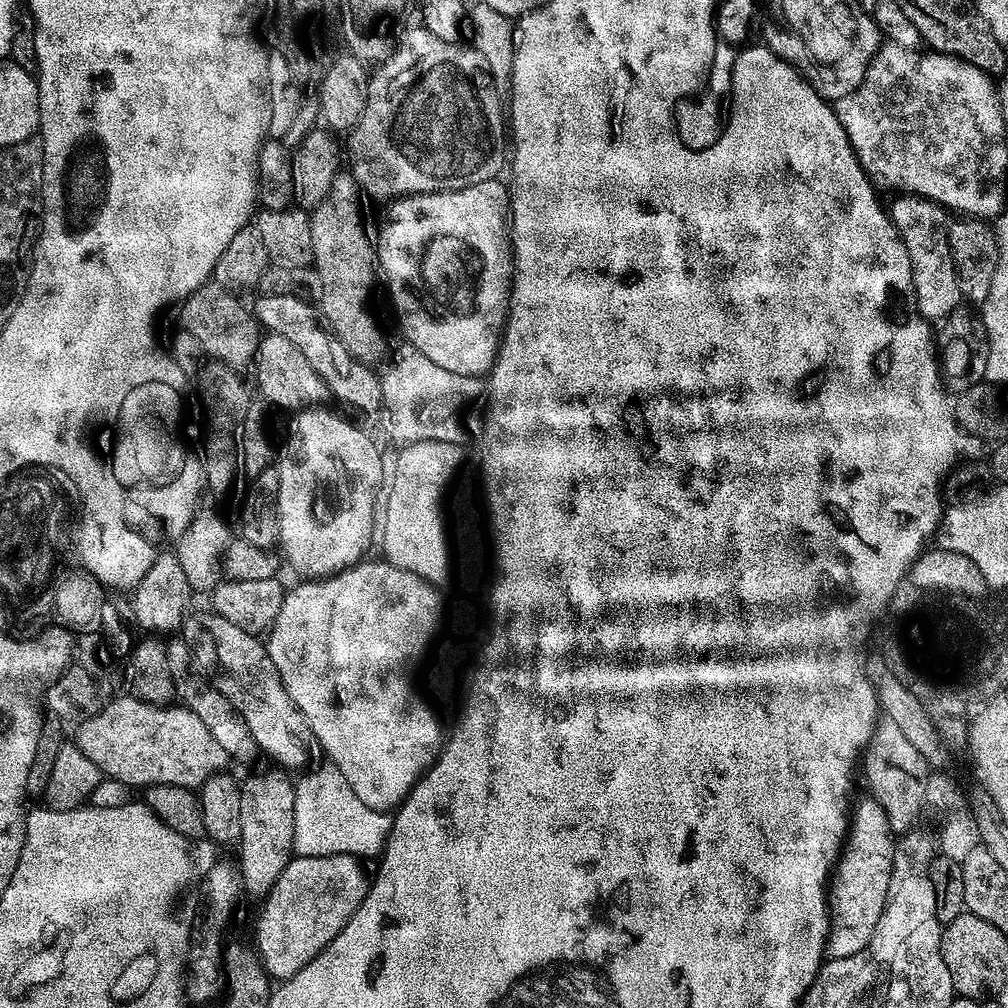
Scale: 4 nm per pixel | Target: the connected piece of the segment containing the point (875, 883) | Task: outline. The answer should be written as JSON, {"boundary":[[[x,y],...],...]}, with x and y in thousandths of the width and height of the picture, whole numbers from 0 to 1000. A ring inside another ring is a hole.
{"boundary":[[[858,792],[843,806],[843,816],[835,844],[827,858],[823,876],[819,881],[819,894],[823,906],[823,920],[819,936],[821,952],[843,950],[863,935],[871,911],[879,899],[883,879],[887,826],[875,800],[870,794]]]}

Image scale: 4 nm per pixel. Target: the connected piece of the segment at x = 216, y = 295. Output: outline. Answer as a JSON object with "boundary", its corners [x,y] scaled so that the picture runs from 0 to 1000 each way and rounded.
{"boundary":[[[204,280],[192,292],[182,299],[179,310],[179,322],[182,328],[192,331],[200,339],[203,354],[218,358],[233,367],[241,367],[254,355],[254,347],[260,336],[260,326],[254,320],[249,309],[242,307],[237,293],[225,290],[218,282]]]}

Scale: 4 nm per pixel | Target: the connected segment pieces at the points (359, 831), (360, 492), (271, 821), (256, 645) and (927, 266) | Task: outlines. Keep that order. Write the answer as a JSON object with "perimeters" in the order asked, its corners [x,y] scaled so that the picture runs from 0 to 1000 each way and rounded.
{"perimeters":[[[[328,756],[297,771],[302,777],[302,790],[310,790],[310,821],[325,821],[325,849],[376,850],[389,822],[389,810],[365,802],[347,784],[347,776]]],[[[317,403],[293,410],[286,425],[286,441],[276,452],[276,510],[279,516],[277,543],[302,573],[326,573],[341,568],[362,555],[369,531],[374,531],[373,514],[369,510],[370,488],[377,476],[377,458],[373,451],[379,446],[357,425]]],[[[282,764],[264,766],[260,770],[250,770],[246,775],[238,778],[238,791],[240,792],[240,812],[238,813],[238,853],[236,852],[236,868],[240,874],[240,881],[255,891],[266,888],[272,875],[276,875],[276,867],[284,863],[287,853],[291,852],[290,832],[292,831],[292,792],[294,791],[293,777],[288,773],[287,767]]],[[[206,609],[202,615],[202,627],[210,634],[210,651],[214,654],[214,664],[208,667],[208,674],[214,684],[236,704],[236,708],[244,716],[248,728],[252,732],[255,743],[262,746],[270,754],[275,754],[277,761],[282,764],[298,762],[306,754],[306,749],[312,743],[312,731],[306,722],[304,712],[292,700],[288,688],[280,681],[280,673],[272,661],[270,654],[266,652],[265,638],[255,628],[240,625],[240,621],[232,621],[232,617],[224,617],[224,613],[213,609]]],[[[893,192],[888,196],[890,198],[886,200],[885,206],[883,202],[883,213],[886,224],[893,230],[895,240],[899,244],[899,252],[903,252],[908,309],[922,319],[936,319],[954,302],[948,262],[944,258],[940,239],[941,211],[934,203],[926,198],[918,198],[916,194]]]]}

